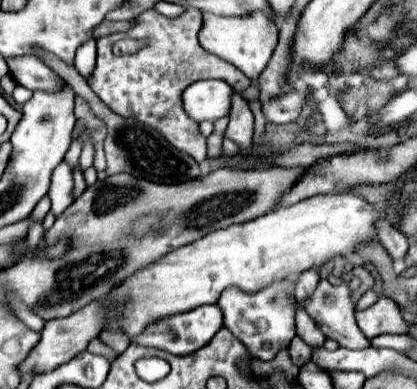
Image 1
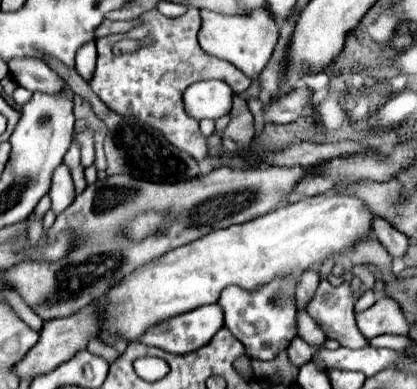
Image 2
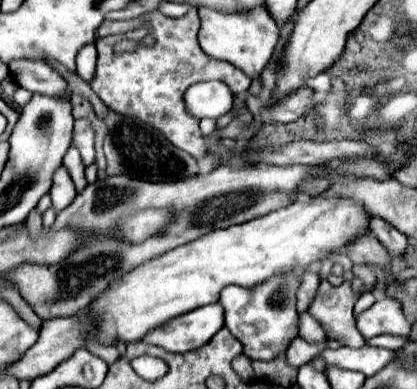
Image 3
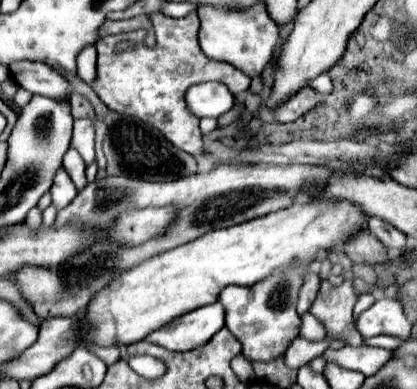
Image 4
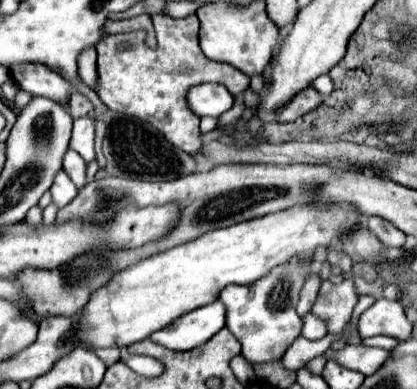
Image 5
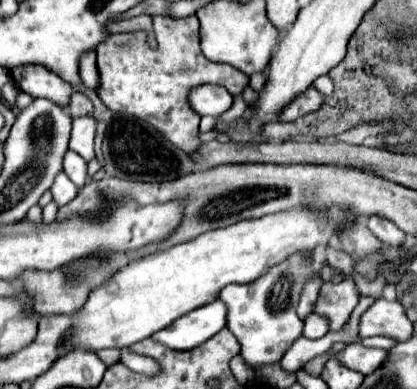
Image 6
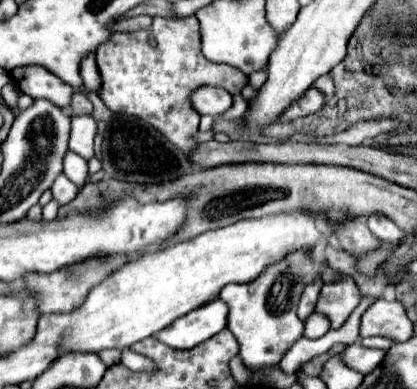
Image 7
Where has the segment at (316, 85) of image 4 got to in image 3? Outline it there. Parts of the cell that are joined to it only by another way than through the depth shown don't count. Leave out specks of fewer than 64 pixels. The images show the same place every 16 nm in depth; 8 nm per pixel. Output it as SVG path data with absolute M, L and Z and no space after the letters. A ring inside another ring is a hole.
M320 72L320 74L312 76L312 78L306 78L304 82L306 82L308 88L312 88L312 90L316 90L316 92L318 92L318 90L324 90L324 92L330 90L330 76L328 76L326 72Z

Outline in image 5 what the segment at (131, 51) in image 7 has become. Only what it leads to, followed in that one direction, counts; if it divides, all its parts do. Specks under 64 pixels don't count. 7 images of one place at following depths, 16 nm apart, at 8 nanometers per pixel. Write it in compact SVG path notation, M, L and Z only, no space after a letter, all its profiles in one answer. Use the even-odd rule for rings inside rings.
M152 14L150 18L158 42L156 48L146 46L146 30L106 36L104 40L100 40L100 44L96 44L98 80L94 84L94 92L110 110L124 116L136 116L152 124L172 144L176 144L176 148L192 156L200 156L200 118L190 112L186 104L186 92L202 82L218 82L224 84L232 96L240 96L250 86L250 78L244 76L238 68L232 68L230 64L214 62L204 56L198 44L200 24L196 14L178 20L164 14ZM122 42L128 42L130 48L118 50L118 44Z

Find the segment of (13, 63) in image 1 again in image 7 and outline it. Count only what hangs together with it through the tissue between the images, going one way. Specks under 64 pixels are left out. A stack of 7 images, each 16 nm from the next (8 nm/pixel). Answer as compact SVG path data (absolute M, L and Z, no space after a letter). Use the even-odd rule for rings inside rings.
M44 66L14 68L10 74L20 92L32 98L46 98L60 108L70 108L72 86L64 84L56 74L48 72Z

